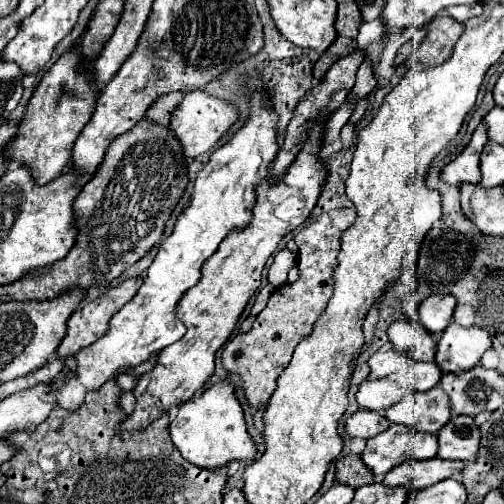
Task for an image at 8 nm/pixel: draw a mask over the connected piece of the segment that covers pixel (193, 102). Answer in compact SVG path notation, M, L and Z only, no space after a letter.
M192 91L184 95L184 101L180 103L180 107L172 113L172 121L170 121L170 131L180 139L184 153L188 157L198 157L206 151L210 151L222 135L226 135L226 131L238 121L240 113L238 109L218 97L210 97L204 91Z

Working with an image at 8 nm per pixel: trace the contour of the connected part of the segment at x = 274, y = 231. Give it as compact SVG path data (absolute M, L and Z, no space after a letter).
M326 119L312 125L304 149L296 155L292 165L288 165L288 171L280 181L274 183L270 181L270 177L266 177L256 185L256 205L252 209L250 225L228 233L228 237L220 243L220 249L202 265L202 277L198 285L184 293L184 297L180 299L180 309L176 309L176 313L180 313L180 319L186 321L188 331L180 341L168 345L168 349L162 349L158 353L158 363L150 373L140 375L134 389L136 409L118 427L120 431L140 431L148 427L162 413L190 399L198 389L206 385L208 377L214 373L216 351L228 341L244 307L258 291L262 269L268 257L276 251L280 241L290 231L294 231L310 217L310 211L318 203L320 191L328 177L328 163L320 155L324 123Z

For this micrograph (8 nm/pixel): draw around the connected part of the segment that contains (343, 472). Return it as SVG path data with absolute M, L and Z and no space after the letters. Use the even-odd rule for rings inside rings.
M346 455L336 463L336 481L354 489L374 481L374 473L364 465L360 455Z

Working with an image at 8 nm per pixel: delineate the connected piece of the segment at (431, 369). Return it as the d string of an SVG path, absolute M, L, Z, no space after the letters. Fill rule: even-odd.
M414 361L412 373L414 373L416 391L432 389L434 385L438 385L438 381L442 377L442 371L436 363L424 363L424 361Z

